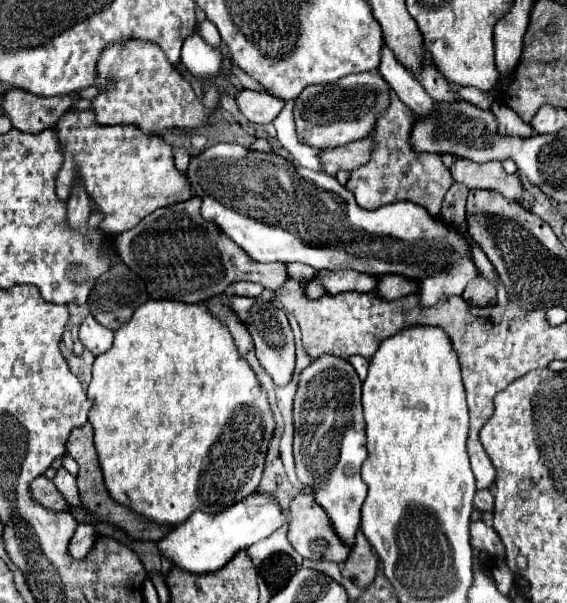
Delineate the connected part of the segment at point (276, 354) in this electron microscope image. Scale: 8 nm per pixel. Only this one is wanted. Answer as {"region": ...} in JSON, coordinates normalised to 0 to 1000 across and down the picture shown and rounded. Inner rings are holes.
{"region":[[[400,489],[400,496],[393,496],[393,502],[404,506],[404,512],[418,522],[418,529],[443,552],[446,569],[450,569],[450,589],[453,589],[460,609],[481,625],[485,638],[503,638],[513,629],[517,609],[520,609],[517,549],[510,542],[503,516],[489,512],[478,499],[467,499],[464,493],[414,493],[414,489]]]}

